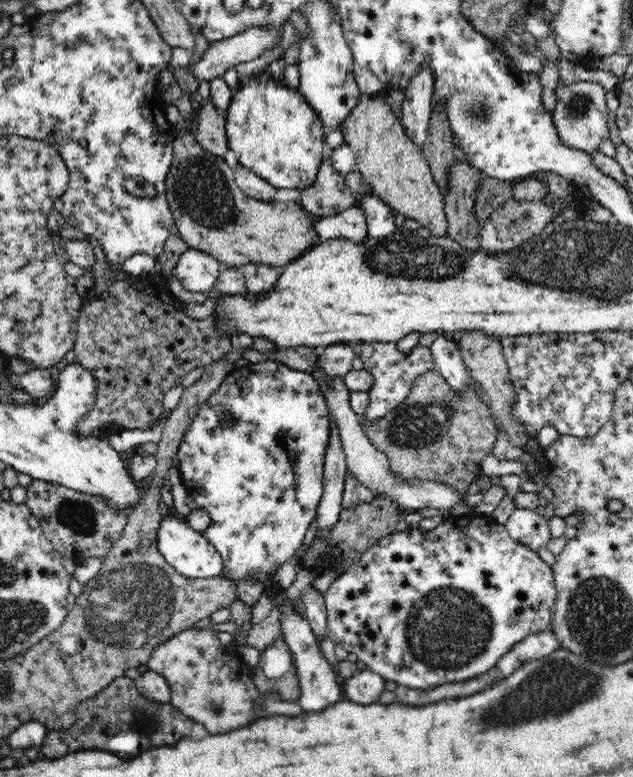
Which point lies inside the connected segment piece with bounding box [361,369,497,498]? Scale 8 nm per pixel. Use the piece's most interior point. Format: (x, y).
(438, 434)

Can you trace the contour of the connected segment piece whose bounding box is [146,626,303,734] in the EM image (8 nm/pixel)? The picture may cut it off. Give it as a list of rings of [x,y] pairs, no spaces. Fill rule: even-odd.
[[[210,626],[190,627],[158,645],[146,665],[150,671],[161,674],[168,682],[170,703],[175,709],[195,723],[202,723],[210,734],[222,734],[240,728],[242,724],[248,724],[252,718],[258,716],[296,716],[303,711],[298,702],[280,699],[274,693],[264,695],[258,691],[252,678],[240,672],[238,660],[234,646],[223,645],[217,632]]]

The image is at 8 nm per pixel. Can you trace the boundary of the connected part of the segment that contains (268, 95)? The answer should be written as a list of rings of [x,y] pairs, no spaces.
[[[266,69],[240,83],[236,94],[230,99],[226,110],[225,133],[229,148],[234,151],[240,165],[252,170],[274,188],[303,189],[309,187],[317,177],[323,163],[323,147],[327,131],[318,113],[310,108],[308,101],[296,88],[284,83],[283,77],[274,78]]]

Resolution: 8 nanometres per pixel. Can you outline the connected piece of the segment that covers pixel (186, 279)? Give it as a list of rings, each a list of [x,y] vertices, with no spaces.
[[[189,249],[184,251],[173,269],[172,277],[176,277],[182,283],[183,287],[190,292],[208,292],[215,286],[221,274],[223,266],[211,254],[206,254],[200,250]]]

